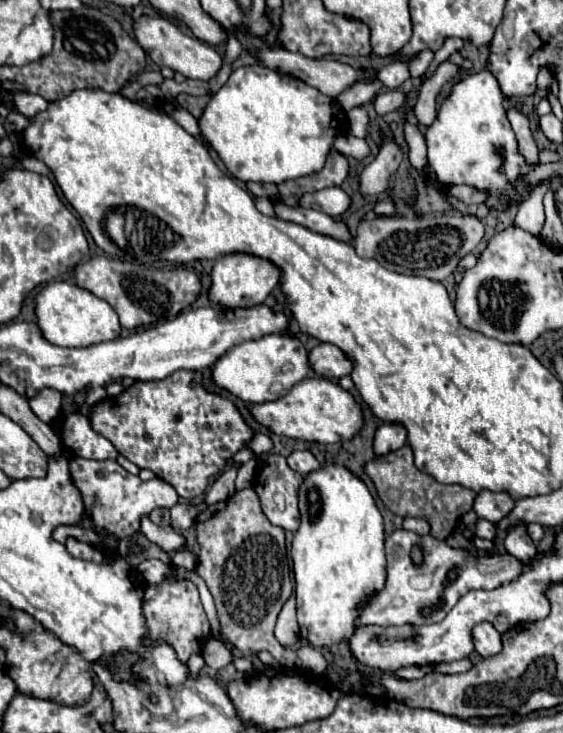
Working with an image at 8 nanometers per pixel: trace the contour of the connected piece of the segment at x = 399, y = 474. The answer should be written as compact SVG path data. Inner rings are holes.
M403 445L401 449L387 455L377 455L373 461L367 461L363 465L363 471L373 481L379 499L389 511L401 517L427 519L431 525L429 535L441 541L445 541L453 533L459 517L465 515L475 501L475 491L465 489L461 485L443 485L431 475L419 471L413 463L413 451L409 445Z

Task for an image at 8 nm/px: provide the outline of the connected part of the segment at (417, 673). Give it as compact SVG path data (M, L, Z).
M425 665L425 667L405 667L405 669L399 669L397 671L397 675L401 677L401 679L407 679L407 681L411 681L411 679L421 679L421 677L425 677L427 673L431 673L433 671L433 665Z

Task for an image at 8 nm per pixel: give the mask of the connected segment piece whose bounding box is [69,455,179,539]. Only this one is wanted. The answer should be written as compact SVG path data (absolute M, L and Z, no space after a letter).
M73 455L69 457L69 473L73 485L81 493L85 517L91 521L91 525L99 527L101 531L115 533L119 539L129 539L139 531L141 515L149 515L157 507L171 509L179 501L177 491L169 483L161 481L159 477L141 481L137 475L127 473L115 459L89 461Z

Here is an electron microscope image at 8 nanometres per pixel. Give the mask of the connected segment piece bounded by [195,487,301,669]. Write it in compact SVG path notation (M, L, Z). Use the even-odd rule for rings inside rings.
M249 487L231 499L209 505L195 521L199 539L199 563L195 573L207 583L217 607L221 631L245 655L267 649L287 669L299 669L301 661L291 657L273 635L277 615L293 593L289 563L285 557L285 531L269 523L259 507L257 493ZM247 541L247 547L241 547Z

